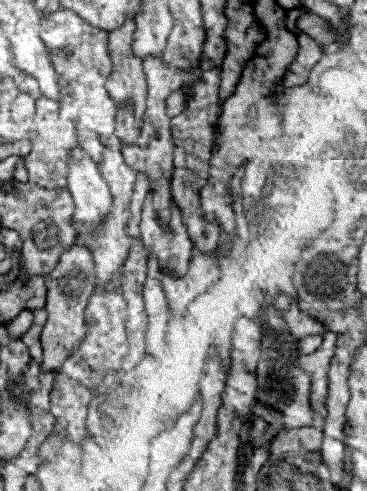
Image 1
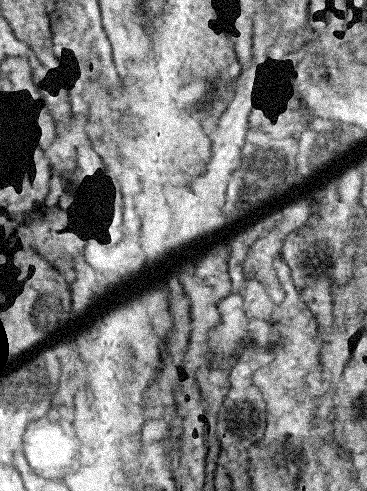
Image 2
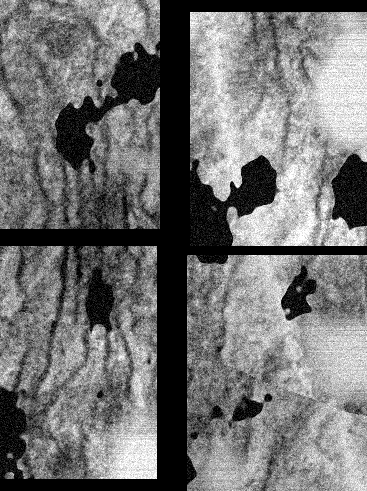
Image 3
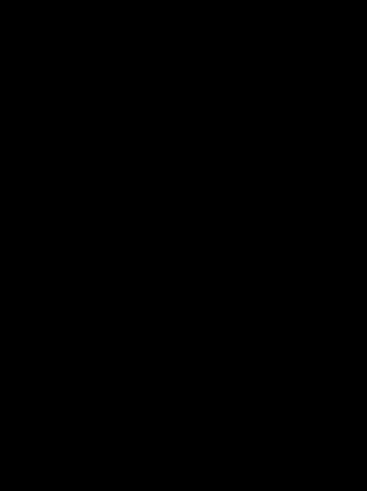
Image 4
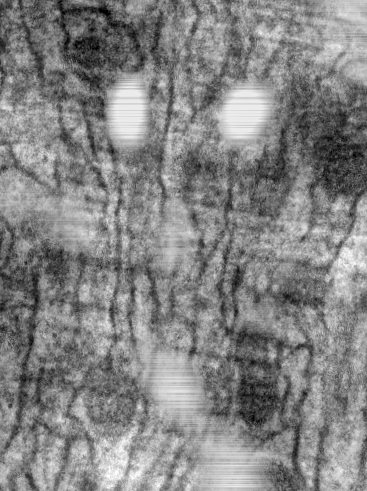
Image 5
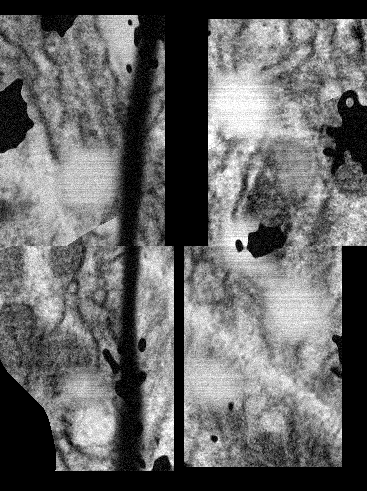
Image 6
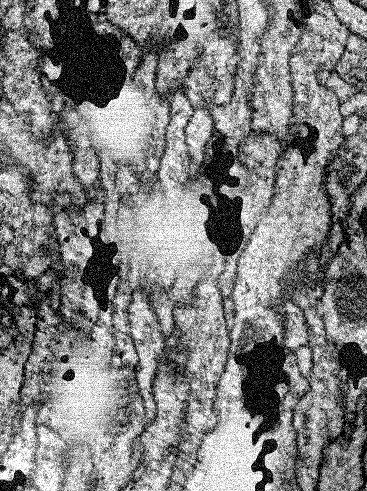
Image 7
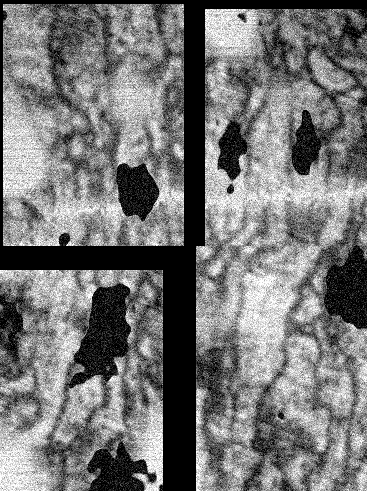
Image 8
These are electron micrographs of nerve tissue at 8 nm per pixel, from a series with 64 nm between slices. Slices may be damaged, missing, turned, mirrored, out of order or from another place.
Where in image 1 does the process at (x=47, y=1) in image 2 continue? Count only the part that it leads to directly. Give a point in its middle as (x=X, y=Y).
(x=16, y=13)

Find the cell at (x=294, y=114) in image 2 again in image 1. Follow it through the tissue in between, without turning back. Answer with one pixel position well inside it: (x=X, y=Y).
(x=301, y=108)

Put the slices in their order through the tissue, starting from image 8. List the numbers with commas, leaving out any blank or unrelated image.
8, 3, 7, 5, 1, 6, 2

